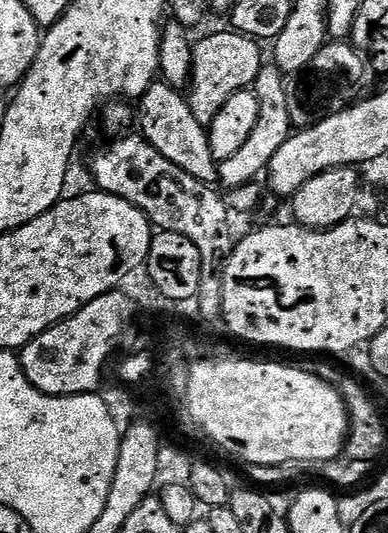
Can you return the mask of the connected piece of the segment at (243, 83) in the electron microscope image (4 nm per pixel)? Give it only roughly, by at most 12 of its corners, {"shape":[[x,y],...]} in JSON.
{"shape":[[242,33],[193,46],[188,100],[209,127],[260,75],[263,46]]}

